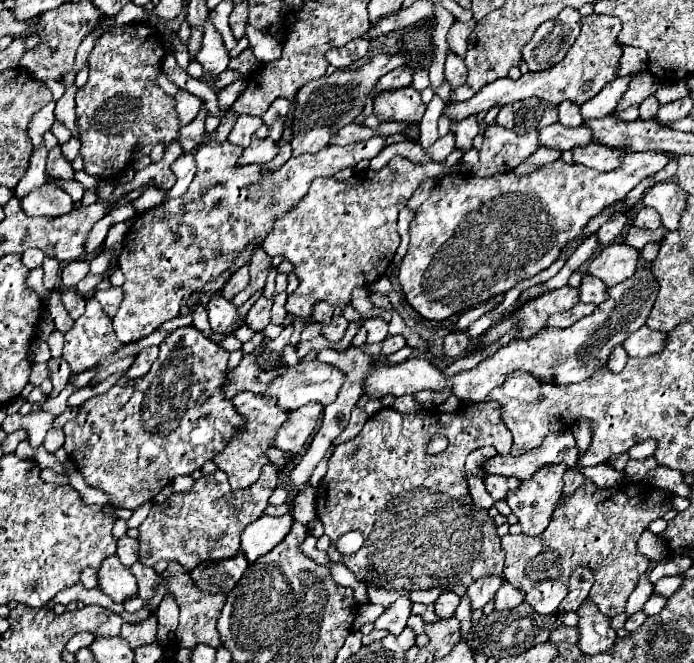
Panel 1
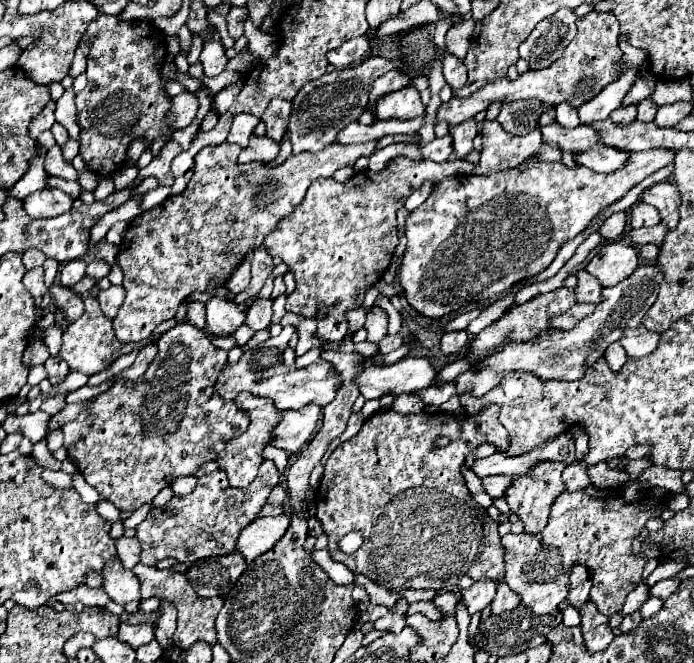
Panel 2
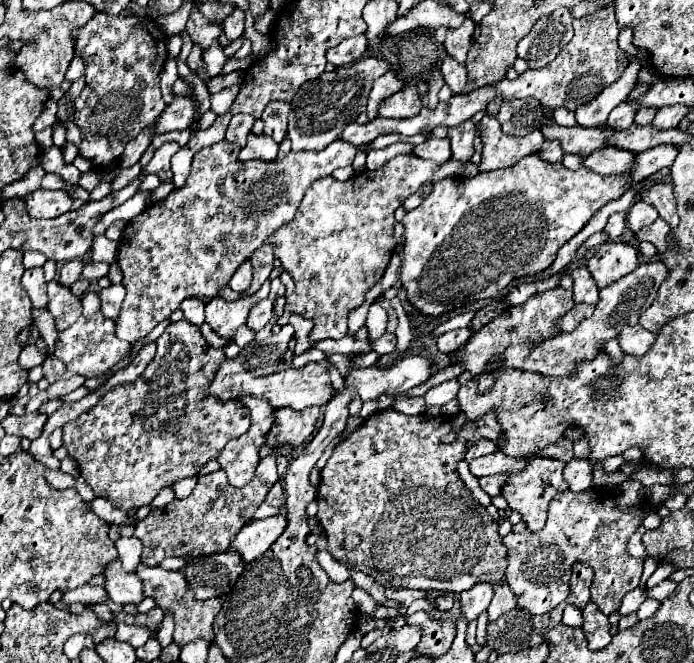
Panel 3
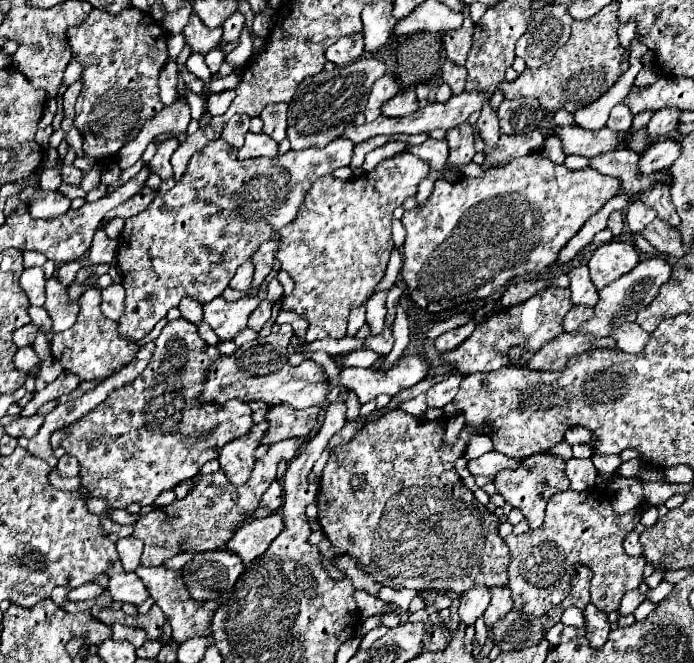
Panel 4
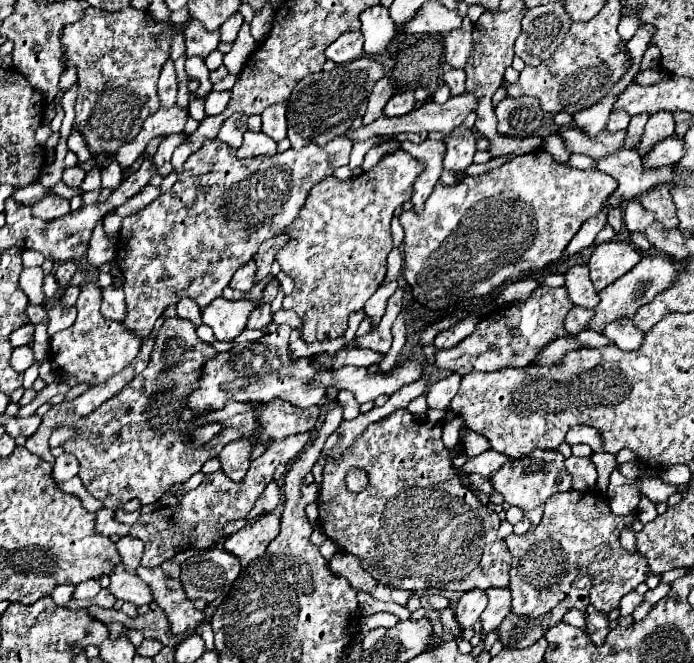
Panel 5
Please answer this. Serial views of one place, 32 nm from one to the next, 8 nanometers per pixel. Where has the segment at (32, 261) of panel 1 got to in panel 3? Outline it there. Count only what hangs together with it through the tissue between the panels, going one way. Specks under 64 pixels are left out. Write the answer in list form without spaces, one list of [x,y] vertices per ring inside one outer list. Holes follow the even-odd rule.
[[[26,252],[24,254],[24,266],[26,268],[36,268],[36,266],[44,266],[46,256],[42,252]]]

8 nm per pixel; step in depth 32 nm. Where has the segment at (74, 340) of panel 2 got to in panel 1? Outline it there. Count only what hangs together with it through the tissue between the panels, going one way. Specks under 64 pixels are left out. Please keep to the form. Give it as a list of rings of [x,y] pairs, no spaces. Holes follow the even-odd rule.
[[[86,298],[86,312],[74,322],[74,326],[64,334],[64,348],[62,358],[70,364],[72,372],[96,372],[100,368],[98,360],[102,356],[108,356],[120,348],[120,342],[116,340],[112,320],[102,312],[100,302],[96,298]]]

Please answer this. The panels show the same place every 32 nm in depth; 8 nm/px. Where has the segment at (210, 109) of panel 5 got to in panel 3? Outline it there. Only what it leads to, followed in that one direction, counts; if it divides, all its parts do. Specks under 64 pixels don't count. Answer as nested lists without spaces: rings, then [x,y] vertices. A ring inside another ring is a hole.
[[[232,86],[232,88],[228,88],[228,90],[222,90],[222,92],[218,92],[218,94],[212,94],[210,96],[210,110],[214,112],[214,114],[226,114],[228,112],[228,108],[230,108],[230,104],[234,102],[234,98],[236,98],[236,92],[238,92],[238,86]]]

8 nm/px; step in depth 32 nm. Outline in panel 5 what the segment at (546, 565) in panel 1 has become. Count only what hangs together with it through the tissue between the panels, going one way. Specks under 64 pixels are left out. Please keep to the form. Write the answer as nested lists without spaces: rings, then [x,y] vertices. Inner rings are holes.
[[[572,490],[550,496],[538,526],[530,526],[530,530],[522,536],[510,534],[506,538],[512,554],[512,614],[530,618],[548,614],[566,598],[580,570],[588,570],[593,578],[590,603],[594,608],[606,614],[618,608],[622,596],[644,582],[648,572],[648,560],[640,554],[630,554],[618,542],[618,532],[624,526],[630,526],[632,518],[636,518],[636,512],[628,516],[612,514],[610,504],[596,492]]]

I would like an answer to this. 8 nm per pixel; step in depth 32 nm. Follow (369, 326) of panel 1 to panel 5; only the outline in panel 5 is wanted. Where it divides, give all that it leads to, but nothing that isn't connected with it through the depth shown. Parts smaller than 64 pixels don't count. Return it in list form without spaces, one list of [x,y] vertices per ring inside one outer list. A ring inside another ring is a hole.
[[[390,280],[386,284],[382,284],[376,294],[368,300],[368,304],[364,306],[364,312],[372,318],[372,326],[376,326],[380,322],[380,316],[384,314],[384,308],[386,308],[386,302],[390,298],[390,292],[394,292],[398,288],[398,280]]]

